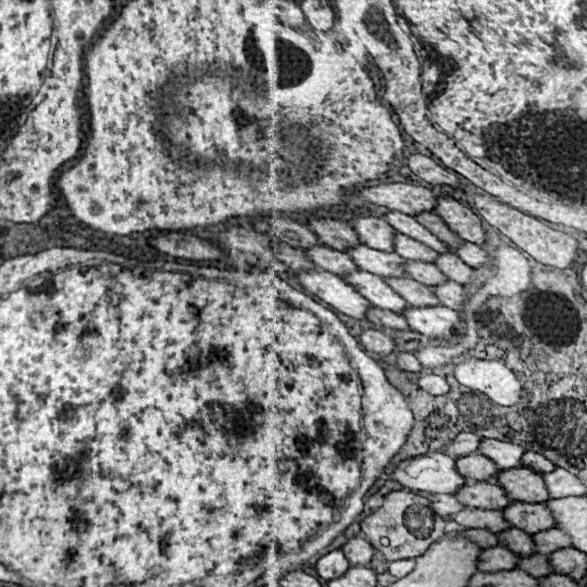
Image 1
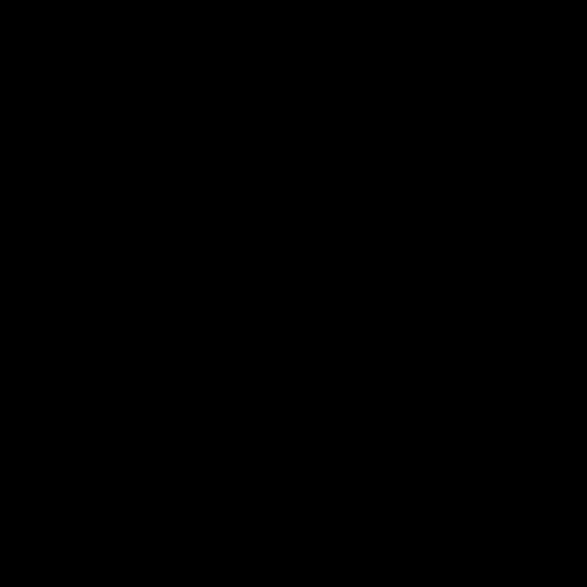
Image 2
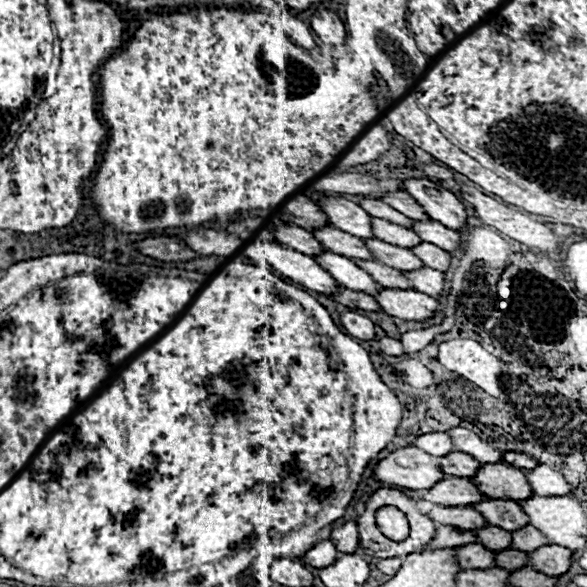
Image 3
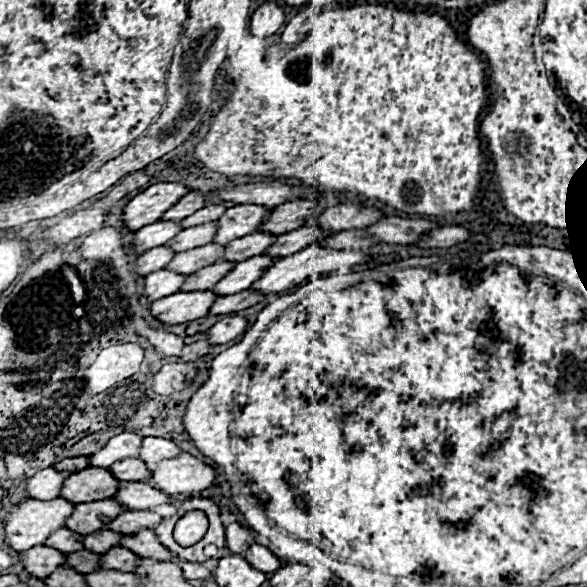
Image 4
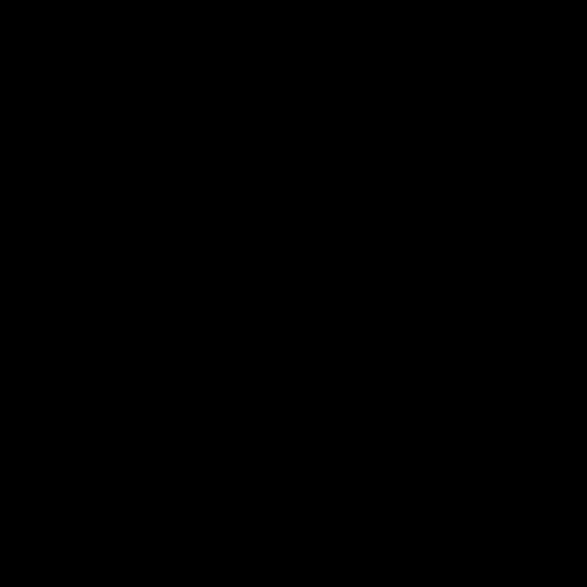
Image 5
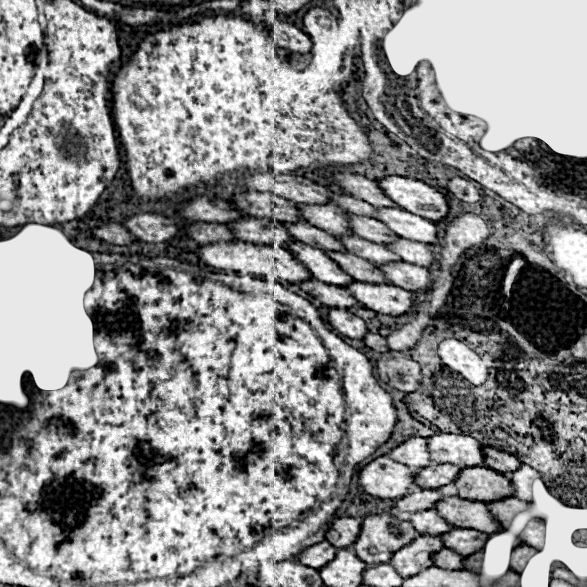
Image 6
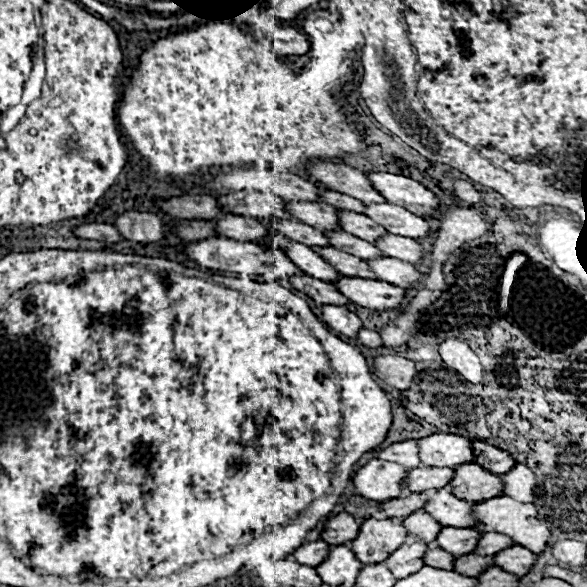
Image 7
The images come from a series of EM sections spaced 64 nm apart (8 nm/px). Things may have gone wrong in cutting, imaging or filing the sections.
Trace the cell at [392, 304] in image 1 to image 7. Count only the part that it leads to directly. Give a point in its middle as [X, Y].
[313, 263]

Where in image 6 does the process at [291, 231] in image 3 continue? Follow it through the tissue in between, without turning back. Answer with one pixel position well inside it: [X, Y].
[254, 231]

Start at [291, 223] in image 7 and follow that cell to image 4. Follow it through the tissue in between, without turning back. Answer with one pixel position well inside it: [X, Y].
[244, 247]

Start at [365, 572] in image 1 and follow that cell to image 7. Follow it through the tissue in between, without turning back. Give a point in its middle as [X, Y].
[340, 570]

